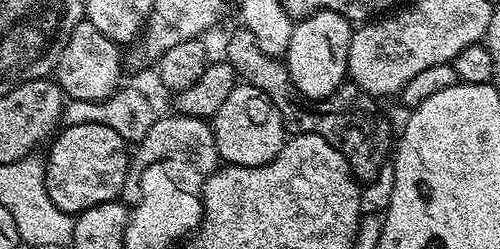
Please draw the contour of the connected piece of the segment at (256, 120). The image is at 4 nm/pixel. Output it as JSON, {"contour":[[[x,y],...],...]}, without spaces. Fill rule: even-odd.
{"contour":[[[238,83],[230,91],[222,107],[210,119],[217,155],[221,162],[229,165],[258,167],[270,163],[278,151],[282,151],[286,140],[286,130],[278,107],[258,91],[258,87]]]}

